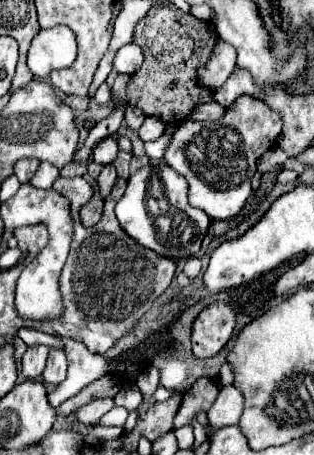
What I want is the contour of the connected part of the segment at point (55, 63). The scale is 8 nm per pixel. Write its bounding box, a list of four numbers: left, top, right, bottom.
[27,26,77,80]

